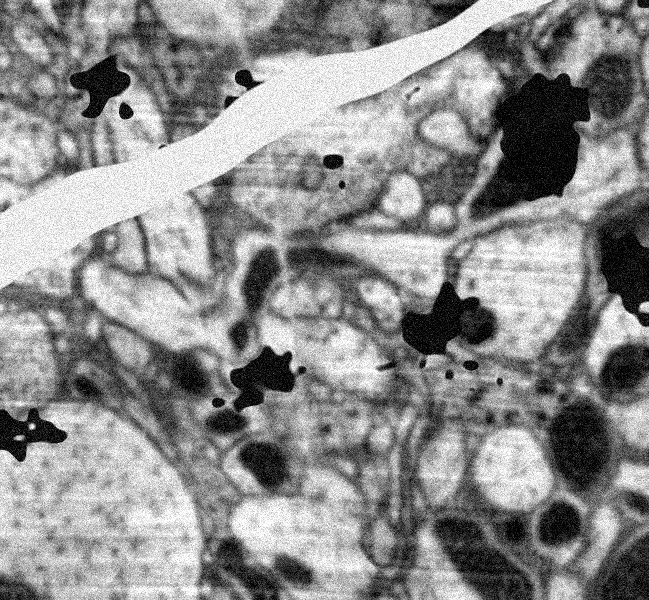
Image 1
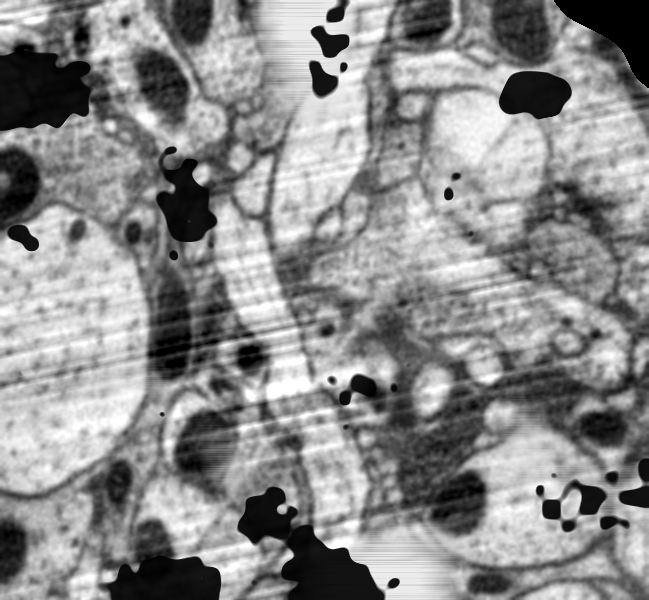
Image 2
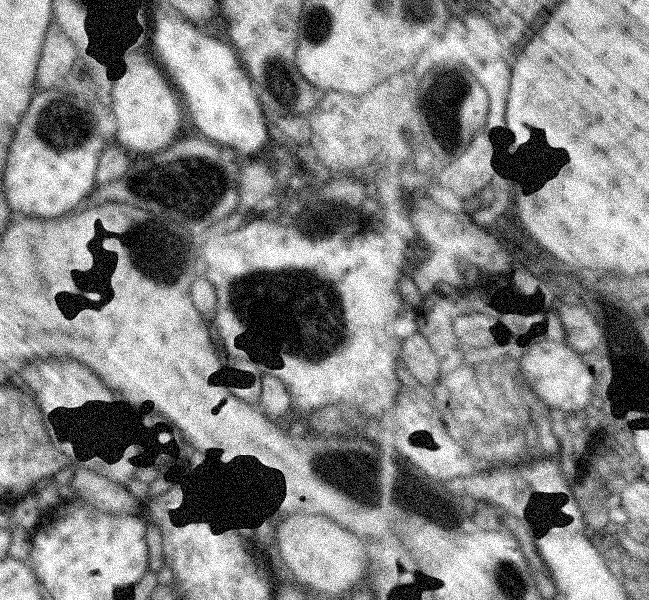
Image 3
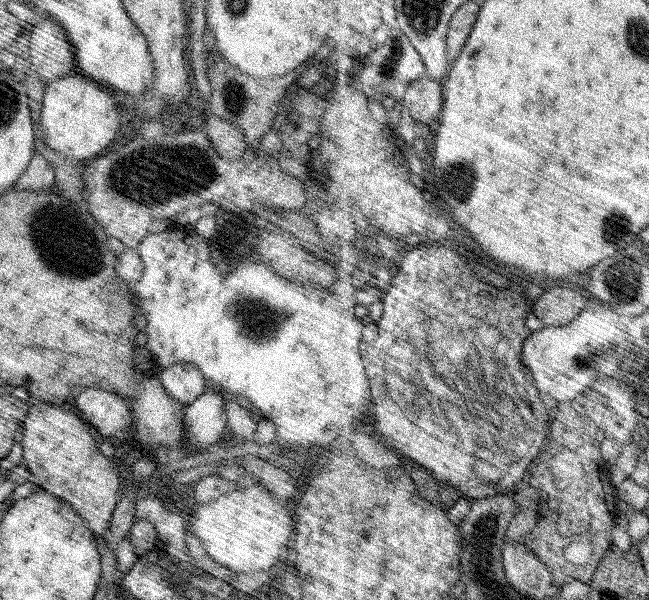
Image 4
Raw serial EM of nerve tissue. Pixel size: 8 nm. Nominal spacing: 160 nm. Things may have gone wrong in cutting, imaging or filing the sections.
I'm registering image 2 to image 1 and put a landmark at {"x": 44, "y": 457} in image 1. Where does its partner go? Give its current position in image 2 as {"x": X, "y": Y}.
{"x": 51, "y": 272}

